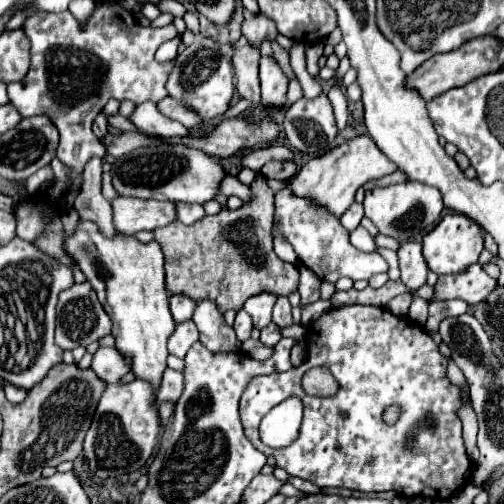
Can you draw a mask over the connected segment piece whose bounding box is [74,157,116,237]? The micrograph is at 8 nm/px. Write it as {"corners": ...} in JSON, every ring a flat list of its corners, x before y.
{"corners":[[92,157,92,161,84,165,82,191,76,197,74,209,84,221,96,221,106,237,114,237,116,229,112,225,112,205,102,197,100,187,102,187,102,159]]}

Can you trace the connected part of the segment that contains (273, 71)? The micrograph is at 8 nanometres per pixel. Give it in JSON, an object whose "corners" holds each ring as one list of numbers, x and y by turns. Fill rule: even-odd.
{"corners":[[260,57,260,85,264,105,282,107,286,103,288,77,282,73,274,57]]}

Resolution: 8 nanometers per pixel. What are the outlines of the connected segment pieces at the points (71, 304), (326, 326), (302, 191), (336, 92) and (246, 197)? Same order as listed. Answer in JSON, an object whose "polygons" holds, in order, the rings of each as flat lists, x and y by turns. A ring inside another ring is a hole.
{"polygons":[[[88,281,74,283,72,287,64,289,58,297,58,319,56,319,56,345,62,349,74,349,78,345,90,345,98,341,100,337,108,335,112,329,112,321,102,309,96,291]],[[348,305,348,307,338,307,338,309,330,309,326,311,318,321,314,321,308,329,306,329,306,343,308,343,308,359,300,365,300,367,292,367,284,373,272,373,272,375,262,375,262,377,254,377,250,383,248,383,248,389,244,389,242,393,242,399,240,399,240,419,242,419,242,425,244,425,244,433,246,437,250,439,250,443,260,449,262,453,266,455,274,455,276,457,276,467,282,467,286,473,294,475,294,477,302,477,318,487,348,487,348,489,356,489,356,491,364,491,364,493,380,493,380,491,396,491,398,495,402,497,414,497,414,495,422,495,422,497,428,497,428,499,450,499,462,485,468,483,470,479,470,459,466,455,466,447,464,447,464,439,462,439,462,421,458,419,456,411,462,403,462,395,460,395,460,387,452,385,448,375,446,375,446,367,448,367,448,357,444,357,440,351,438,351,438,345,432,341,432,337,424,331,424,327,416,325,416,321,412,319,404,319,404,317,396,317,392,313,388,313,388,309,384,307,374,307,374,305],[312,367,326,367,330,369,330,373,334,375,334,379,338,381,338,393,332,395,332,397,312,397,312,395,306,395,300,381,302,381,302,375,312,369],[288,397,300,397,302,403,304,403,304,419,302,419,302,425,300,425,300,431,298,431,298,437,288,445,288,447,282,447,282,449,272,449,268,445,264,445,260,441,260,435,258,435,258,425,260,425,260,419,272,409,276,407,278,403,282,403,284,399],[390,405,398,405,400,407,400,417,396,423,388,425,384,423,382,415,386,411,386,407]],[[360,135,360,137,350,139,348,143,342,143,334,149,330,149,328,153,324,153,320,157,314,157,308,163,304,163,292,181,268,179,266,183,274,193,288,187,292,191,292,195,308,199,316,207,322,207,330,215,340,219,344,215,344,211,354,203,356,191,364,183,368,183,372,179,380,179,380,177,390,175,394,171,396,171,396,165,392,165,392,161,388,161,388,157,384,157,384,153,376,147,376,143,370,137]],[[336,83,330,91,328,91,328,99,334,107,334,115,336,115,336,123,338,123,338,129,344,129,346,127,346,117,348,117,348,97,344,95,342,91,342,85]],[[228,175,228,177,224,177,224,189,222,189,222,193,224,195,236,195,236,197,240,197,244,203,250,203,252,201,252,191,250,191,250,187,248,185,244,185,244,183,240,183,236,177,232,177,232,175]]]}

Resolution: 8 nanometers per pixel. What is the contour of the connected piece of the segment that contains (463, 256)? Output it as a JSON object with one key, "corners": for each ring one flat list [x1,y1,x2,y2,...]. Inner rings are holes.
{"corners":[[448,213,430,233,424,235,422,241,422,255,430,267,430,271,434,271,436,275,458,275,464,273,470,265,478,263,480,251,484,241,484,231,476,225,476,221,466,219,464,215,458,213]]}

